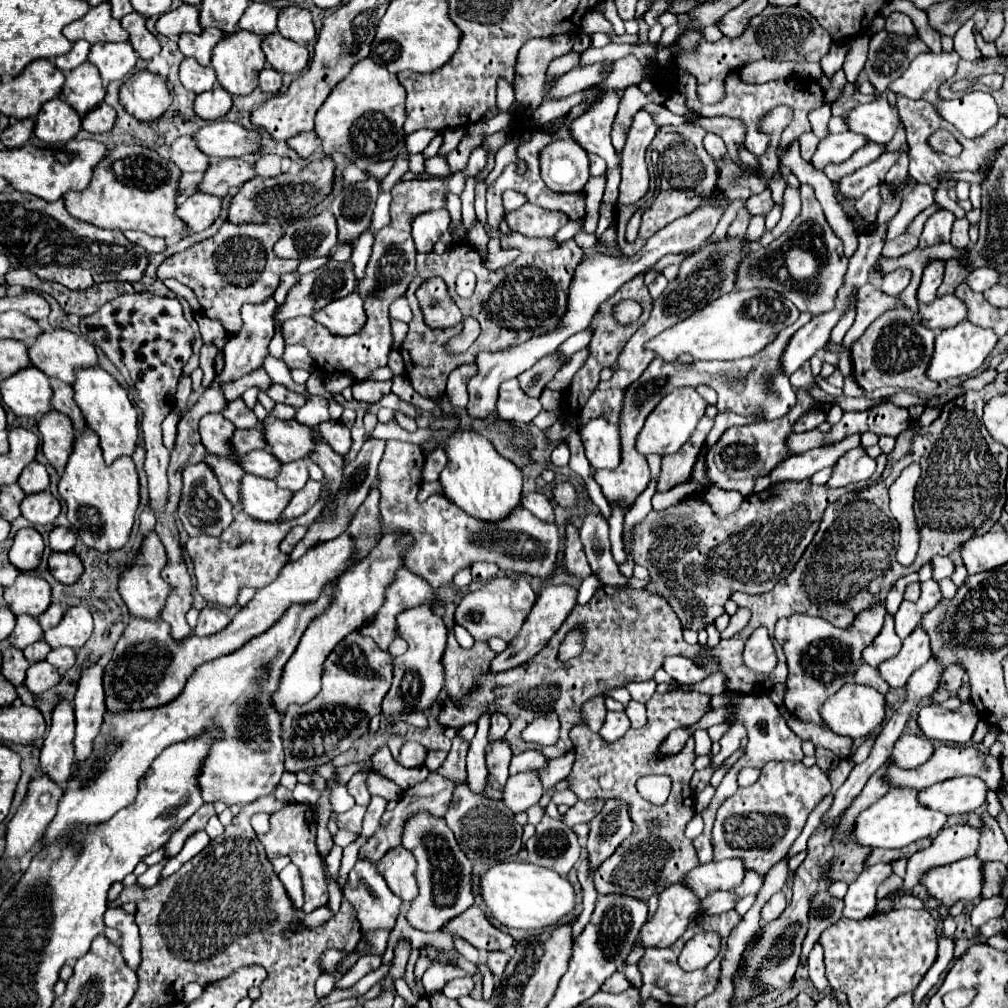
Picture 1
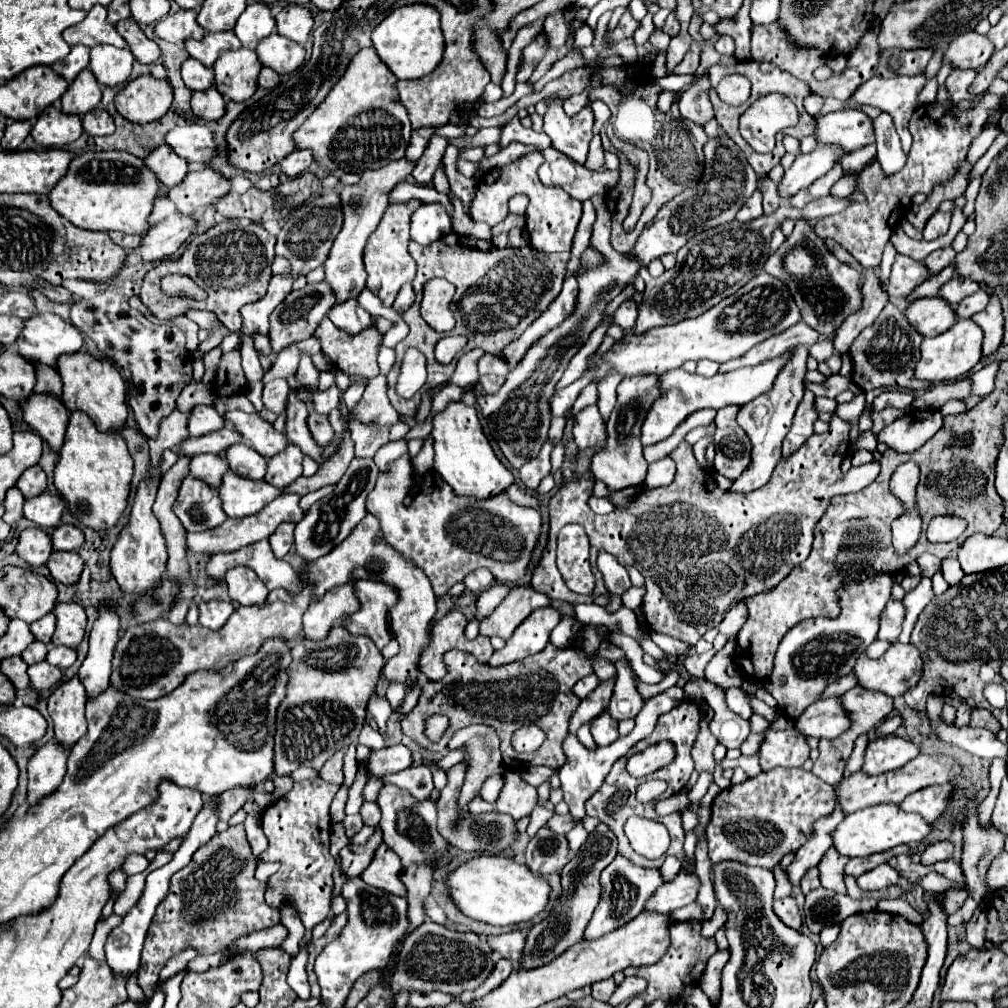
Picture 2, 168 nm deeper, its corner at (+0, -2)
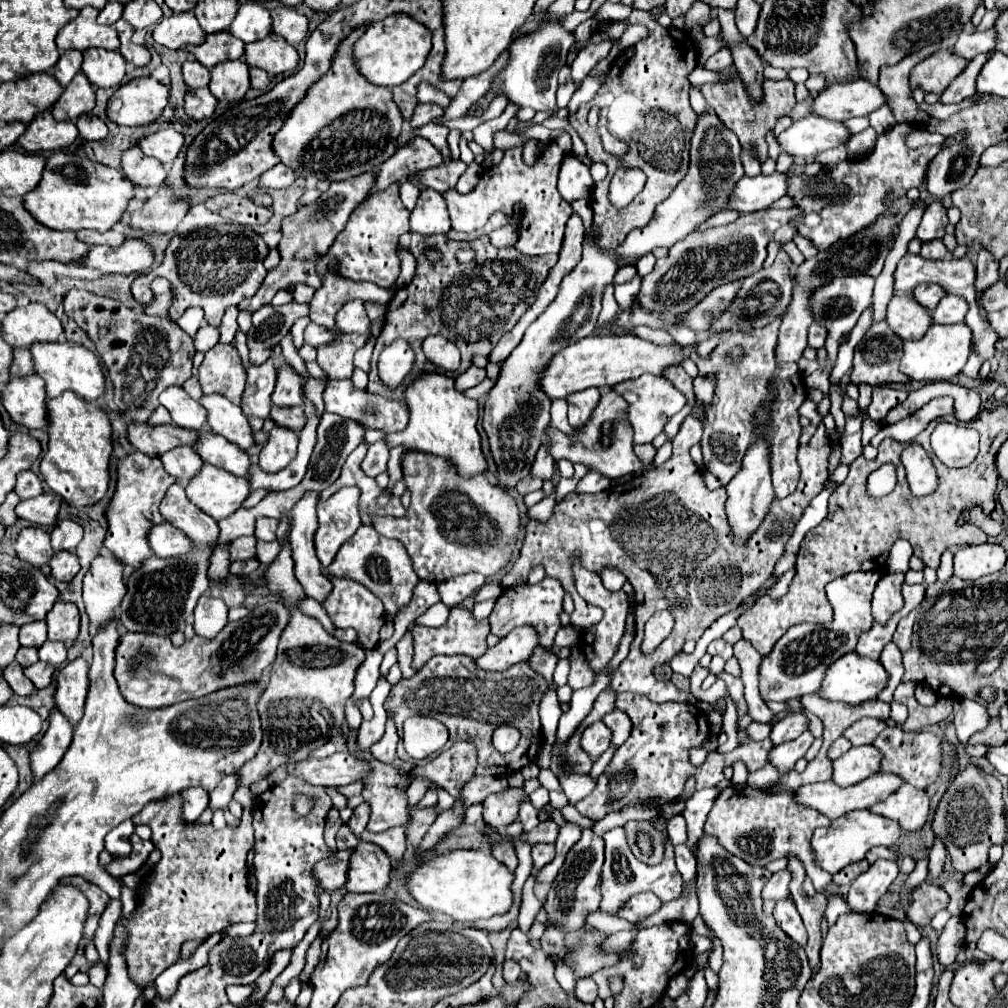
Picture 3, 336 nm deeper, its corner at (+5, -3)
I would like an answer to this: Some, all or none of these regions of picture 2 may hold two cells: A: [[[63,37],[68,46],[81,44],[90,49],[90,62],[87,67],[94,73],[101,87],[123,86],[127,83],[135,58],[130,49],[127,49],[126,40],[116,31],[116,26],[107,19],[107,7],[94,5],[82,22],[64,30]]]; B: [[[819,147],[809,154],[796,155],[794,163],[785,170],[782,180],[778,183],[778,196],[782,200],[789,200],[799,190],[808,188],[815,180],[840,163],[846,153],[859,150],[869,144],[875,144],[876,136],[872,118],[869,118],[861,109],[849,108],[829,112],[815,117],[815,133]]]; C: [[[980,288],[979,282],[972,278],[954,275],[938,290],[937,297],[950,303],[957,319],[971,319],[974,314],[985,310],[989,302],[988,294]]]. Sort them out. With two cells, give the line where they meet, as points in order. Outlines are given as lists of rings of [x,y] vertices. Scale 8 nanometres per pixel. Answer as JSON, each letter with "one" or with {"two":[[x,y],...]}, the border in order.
{"A":{"two":[[90,49],[100,43],[108,43],[126,49]]},"B":{"two":[[819,147],[821,145],[833,145],[840,147],[846,152]]},"C":{"two":[[980,290],[977,289],[967,294],[955,306],[955,309]]}}

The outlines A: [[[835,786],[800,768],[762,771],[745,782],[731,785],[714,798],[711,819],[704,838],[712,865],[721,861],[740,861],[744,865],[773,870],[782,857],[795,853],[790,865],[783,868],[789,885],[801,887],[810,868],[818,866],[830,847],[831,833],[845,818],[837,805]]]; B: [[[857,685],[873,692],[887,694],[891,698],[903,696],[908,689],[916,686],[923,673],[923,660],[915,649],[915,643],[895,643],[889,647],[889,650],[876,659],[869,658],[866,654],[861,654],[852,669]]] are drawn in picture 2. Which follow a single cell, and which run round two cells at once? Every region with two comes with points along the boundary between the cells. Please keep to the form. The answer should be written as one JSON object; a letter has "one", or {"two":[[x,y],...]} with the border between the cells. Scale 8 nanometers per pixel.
{"A":{"two":[[837,805],[826,817],[821,817],[813,825],[813,834],[794,852]]},"B":"one"}

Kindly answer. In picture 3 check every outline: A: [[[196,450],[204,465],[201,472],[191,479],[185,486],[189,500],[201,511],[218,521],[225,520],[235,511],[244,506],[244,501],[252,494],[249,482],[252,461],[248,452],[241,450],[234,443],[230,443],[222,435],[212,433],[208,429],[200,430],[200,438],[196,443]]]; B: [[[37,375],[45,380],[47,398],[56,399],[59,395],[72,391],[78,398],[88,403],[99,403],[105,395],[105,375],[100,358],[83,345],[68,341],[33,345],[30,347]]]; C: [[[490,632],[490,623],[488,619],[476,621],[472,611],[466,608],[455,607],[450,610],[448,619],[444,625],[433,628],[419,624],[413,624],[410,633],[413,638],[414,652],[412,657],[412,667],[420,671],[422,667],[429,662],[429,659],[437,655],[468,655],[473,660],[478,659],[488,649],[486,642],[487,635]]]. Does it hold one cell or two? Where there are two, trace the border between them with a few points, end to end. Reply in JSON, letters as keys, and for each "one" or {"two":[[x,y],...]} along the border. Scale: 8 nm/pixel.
{"A":{"two":[[204,464],[208,463],[218,466],[237,476],[248,475]]},"B":"one","C":"one"}

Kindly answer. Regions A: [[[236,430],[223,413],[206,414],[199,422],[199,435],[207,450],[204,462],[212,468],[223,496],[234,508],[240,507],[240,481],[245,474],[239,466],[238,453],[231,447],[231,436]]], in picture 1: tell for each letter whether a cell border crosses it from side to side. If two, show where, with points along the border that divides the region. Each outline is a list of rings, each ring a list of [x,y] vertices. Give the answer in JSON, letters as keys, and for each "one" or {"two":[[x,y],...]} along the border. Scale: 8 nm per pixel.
{"A":{"two":[[207,454],[212,453],[224,456],[238,464]]}}

